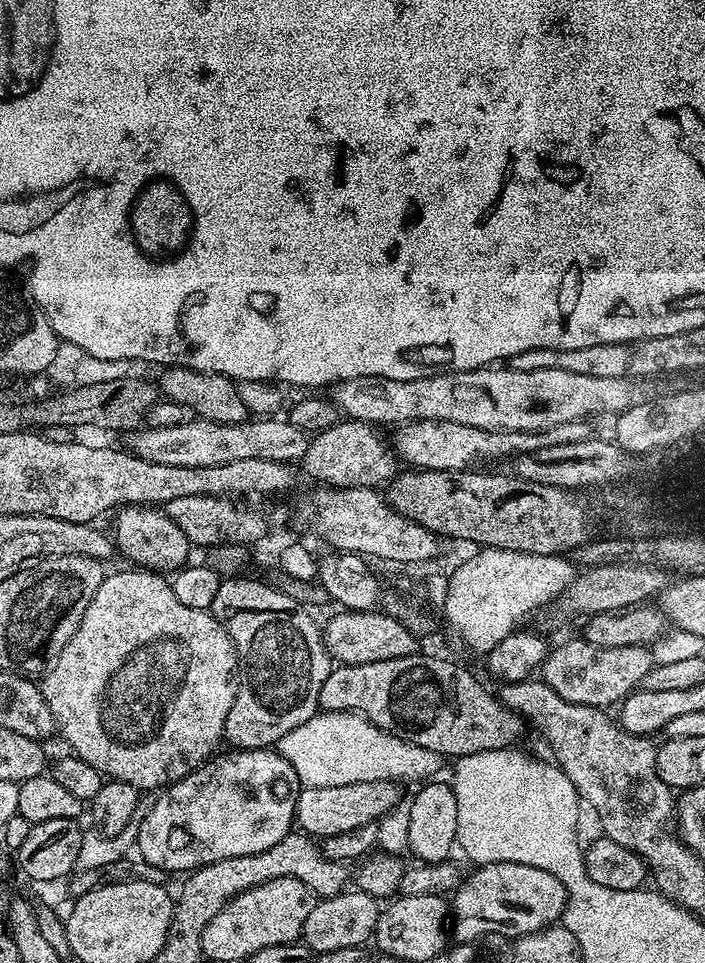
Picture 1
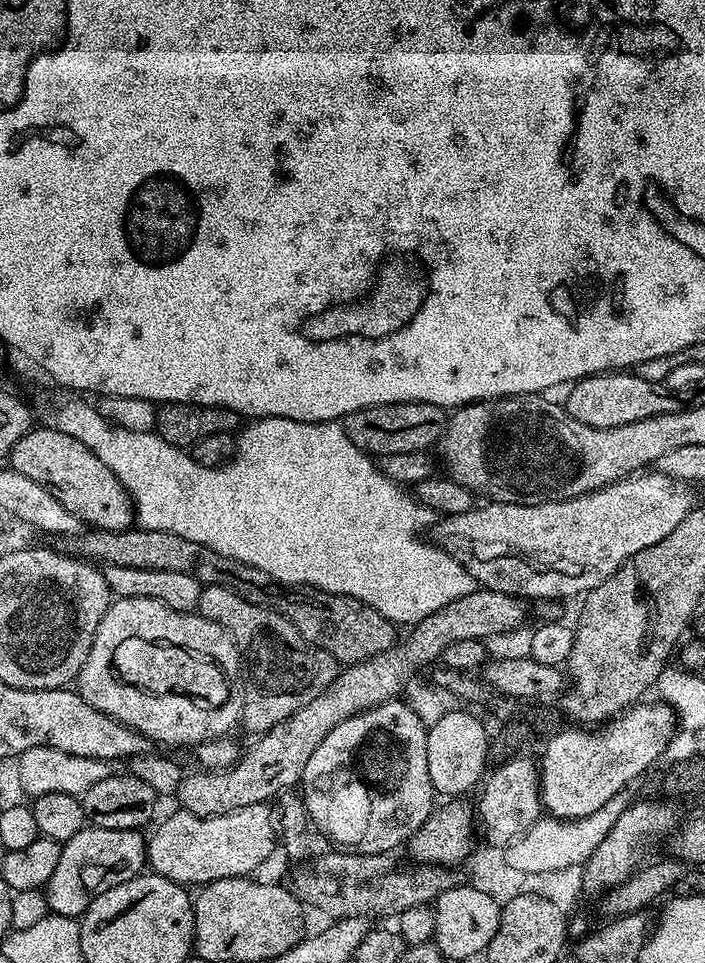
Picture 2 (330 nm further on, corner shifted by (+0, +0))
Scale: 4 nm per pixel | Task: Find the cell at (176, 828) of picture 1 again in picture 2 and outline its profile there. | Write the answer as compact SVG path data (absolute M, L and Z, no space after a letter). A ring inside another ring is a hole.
M86 826L74 838L63 841L54 874L46 885L48 907L60 916L79 918L84 911L106 890L130 878L141 875L146 868L146 840L139 831L110 830Z

